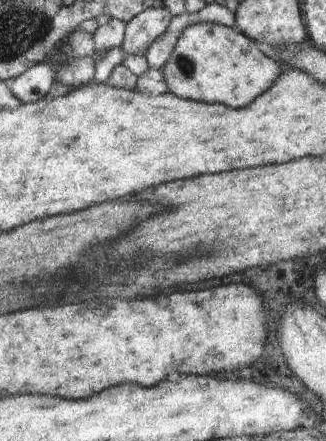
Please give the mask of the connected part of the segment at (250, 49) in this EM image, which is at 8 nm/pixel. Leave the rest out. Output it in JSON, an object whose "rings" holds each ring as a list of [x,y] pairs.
{"rings":[[[197,23],[182,31],[161,72],[169,91],[178,97],[246,107],[268,91],[282,71],[279,61],[243,33],[220,24]]]}

